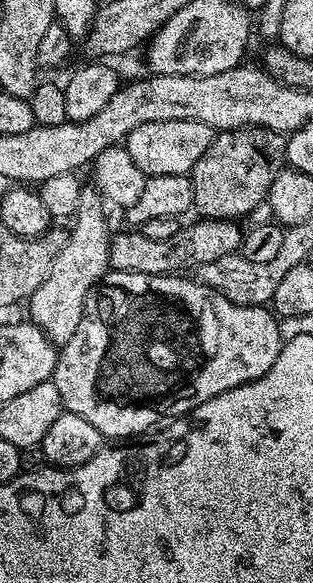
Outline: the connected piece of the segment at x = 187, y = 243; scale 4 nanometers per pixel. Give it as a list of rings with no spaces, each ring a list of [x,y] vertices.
[[[197,219],[193,225],[184,224],[173,235],[173,239],[149,239],[142,231],[127,231],[131,233],[116,232],[111,238],[111,250],[109,259],[111,260],[110,268],[117,273],[144,273],[145,275],[179,275],[184,271],[198,270],[200,265],[213,263],[213,259],[221,259],[221,255],[240,252],[244,230],[238,229],[235,221],[212,221],[210,219]]]

